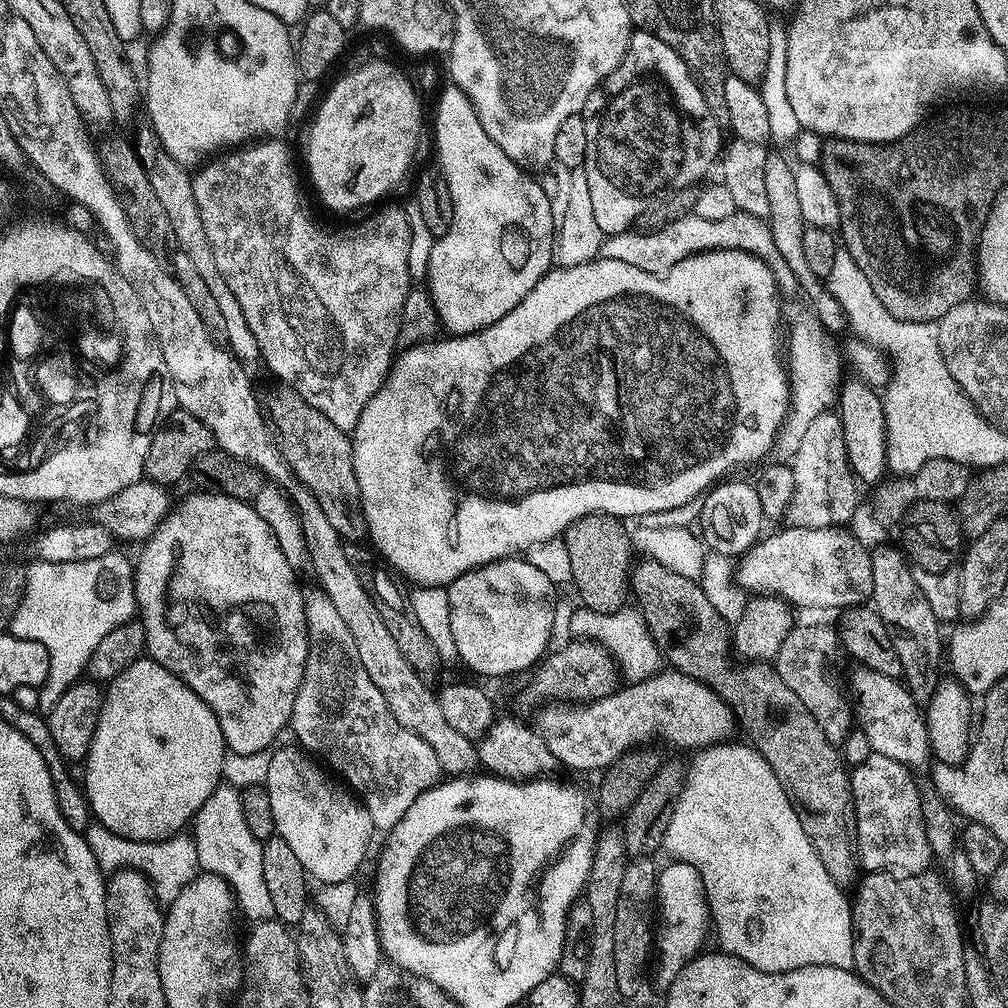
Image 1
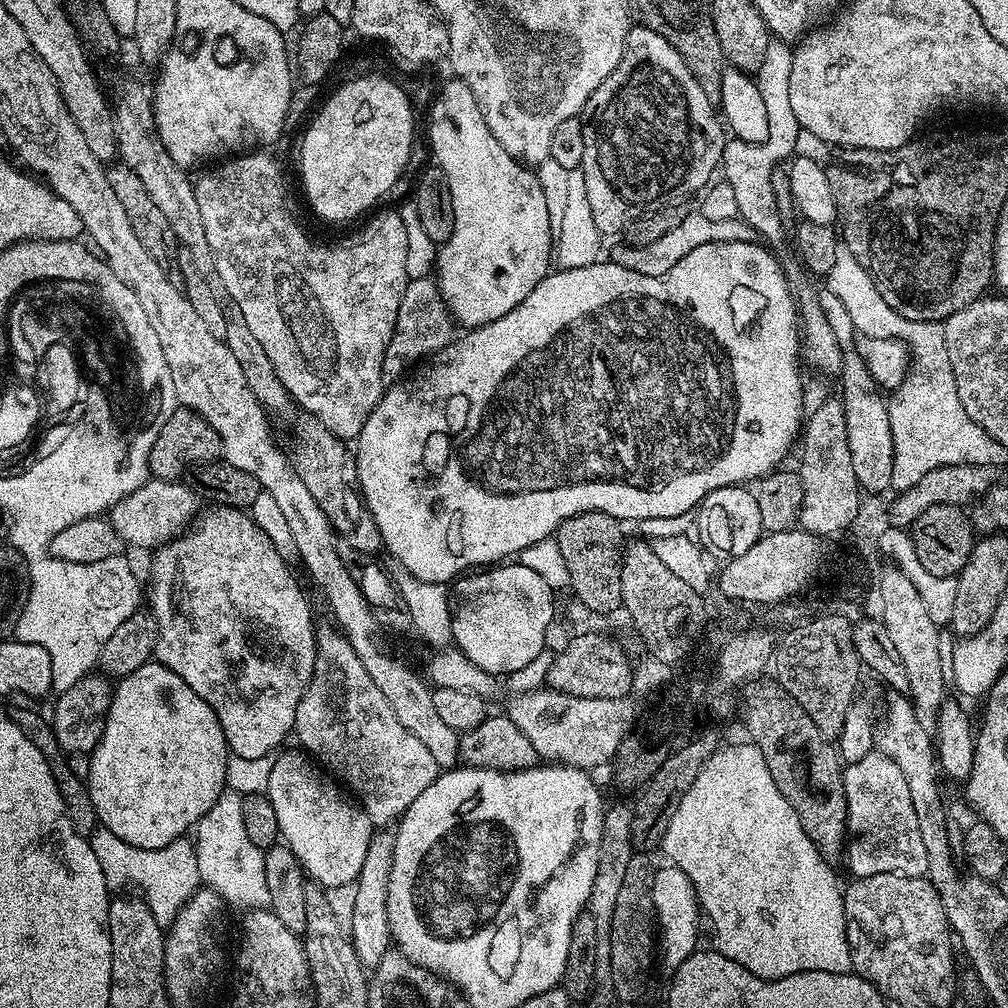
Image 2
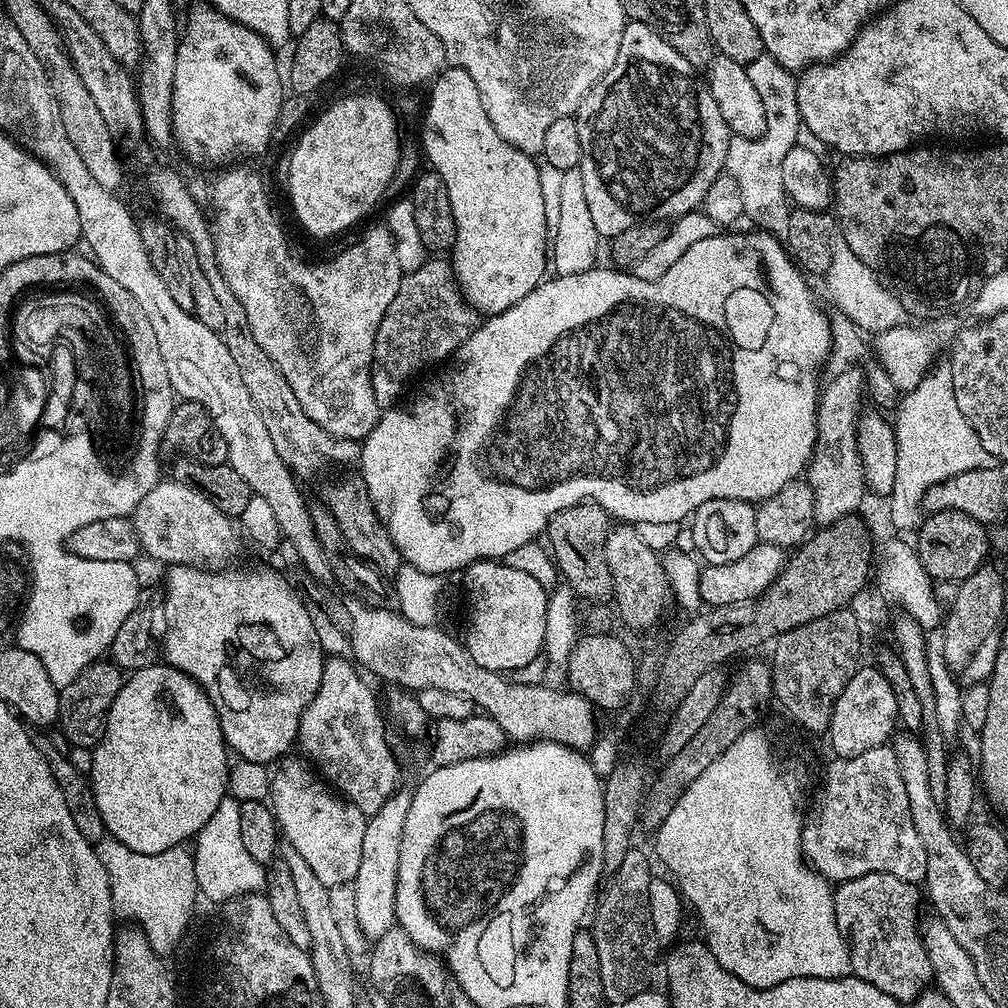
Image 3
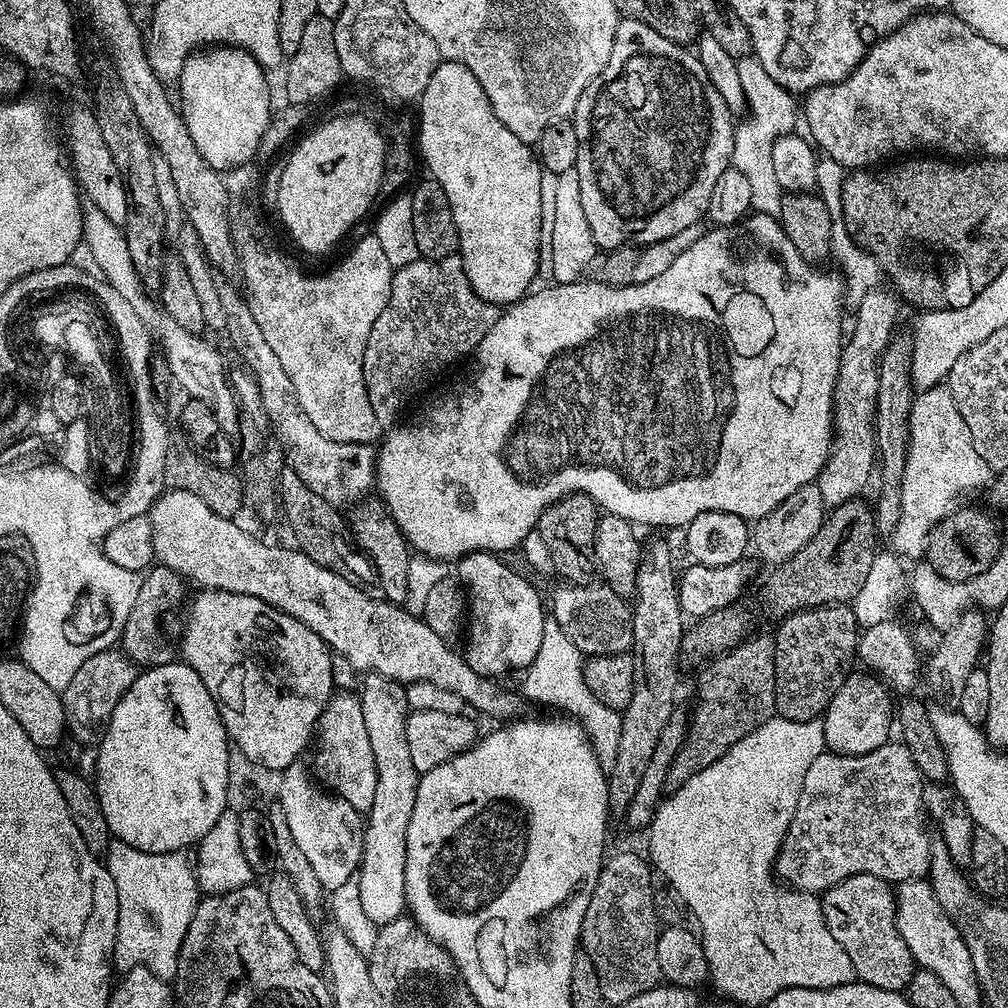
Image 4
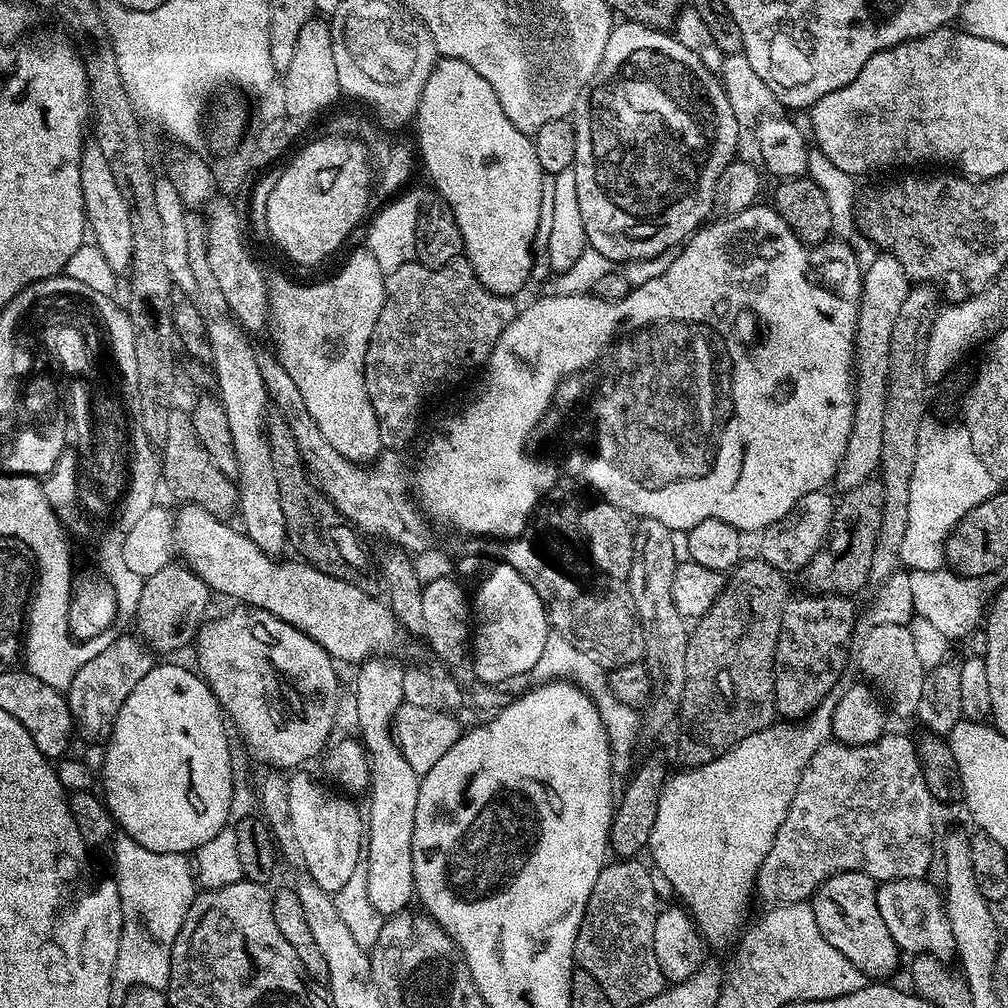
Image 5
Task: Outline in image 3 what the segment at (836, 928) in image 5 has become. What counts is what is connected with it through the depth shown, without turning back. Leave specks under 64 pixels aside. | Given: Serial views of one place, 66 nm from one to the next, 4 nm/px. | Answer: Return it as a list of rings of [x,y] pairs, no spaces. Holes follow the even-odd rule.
[[[862,874],[862,878],[842,880],[835,885],[832,893],[834,918],[838,922],[838,930],[844,936],[844,941],[848,943],[852,963],[851,975],[870,982],[870,986],[878,986],[882,994],[890,994],[890,998],[899,1000],[904,1006],[911,1005],[934,980],[930,958],[924,949],[918,924],[916,928],[920,896],[922,900],[922,892],[917,885],[902,878],[894,878],[894,874]]]

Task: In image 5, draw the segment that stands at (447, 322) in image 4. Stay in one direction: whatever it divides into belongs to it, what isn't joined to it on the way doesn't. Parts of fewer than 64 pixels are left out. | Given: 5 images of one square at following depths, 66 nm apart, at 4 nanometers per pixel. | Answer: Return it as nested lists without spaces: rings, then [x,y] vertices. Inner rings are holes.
[[[467,258],[452,260],[449,264],[441,268],[427,268],[418,262],[413,262],[406,266],[398,266],[398,270],[385,275],[382,314],[378,314],[378,322],[374,322],[374,334],[370,334],[370,346],[366,346],[366,362],[364,363],[364,385],[370,398],[370,406],[374,406],[374,414],[378,418],[380,443],[385,449],[404,450],[404,447],[415,438],[416,431],[420,428],[420,415],[424,412],[424,403],[431,396],[438,395],[447,384],[452,384],[459,376],[466,375],[471,368],[478,367],[477,369],[479,369],[481,366],[487,365],[490,354],[498,342],[498,338],[502,338],[502,330],[506,330],[506,326],[510,326],[510,322],[516,316],[518,311],[516,302],[511,296],[500,296],[496,292],[491,292],[480,281],[478,274],[473,270],[472,264]]]

